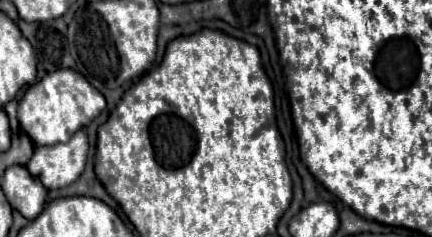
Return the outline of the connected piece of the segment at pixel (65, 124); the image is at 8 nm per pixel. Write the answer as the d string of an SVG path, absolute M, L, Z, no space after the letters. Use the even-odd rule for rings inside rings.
M55 70L41 82L27 88L19 102L19 124L37 146L53 146L69 140L77 130L85 128L105 108L105 98L79 72Z

